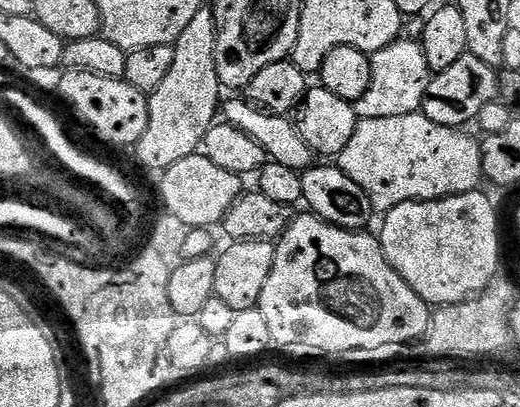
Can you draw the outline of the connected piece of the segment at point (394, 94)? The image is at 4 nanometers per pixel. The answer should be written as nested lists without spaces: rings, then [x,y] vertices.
[[[400,38],[389,46],[377,50],[371,56],[373,82],[365,92],[365,98],[354,101],[360,120],[369,118],[401,118],[401,114],[413,114],[423,107],[423,99],[431,85],[433,75],[429,62],[425,62],[425,50],[418,40]]]

